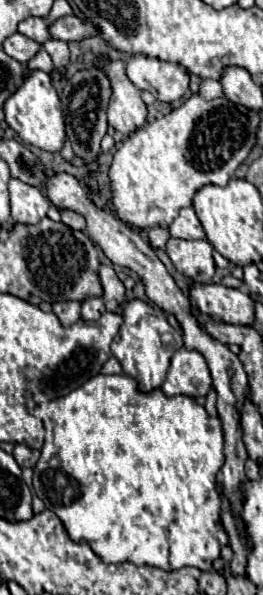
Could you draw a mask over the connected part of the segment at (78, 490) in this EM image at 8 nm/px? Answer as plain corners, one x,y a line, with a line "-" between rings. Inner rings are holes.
96,375
88,379
88,383
76,387
76,391
70,391
68,395
60,399
52,399
52,403
36,407
34,415
42,419
46,437
44,445
40,449
40,459
36,463
34,477
32,477
32,487
34,493
42,499
46,509
56,513
60,521
64,523
68,535
76,543
84,543
104,559
104,563
124,563
130,561
134,565
150,565
158,567
164,571
180,569
180,567
198,567
200,571
210,571
212,561
220,557
220,547
228,543
226,531
216,527
216,521
220,517
220,495
216,489
216,473
220,471
224,463
224,453
222,453
222,425
220,419
212,419
204,407
200,407
192,397
186,395
174,395
166,397
160,389
154,389
152,393
140,393
138,385
132,377
126,375

